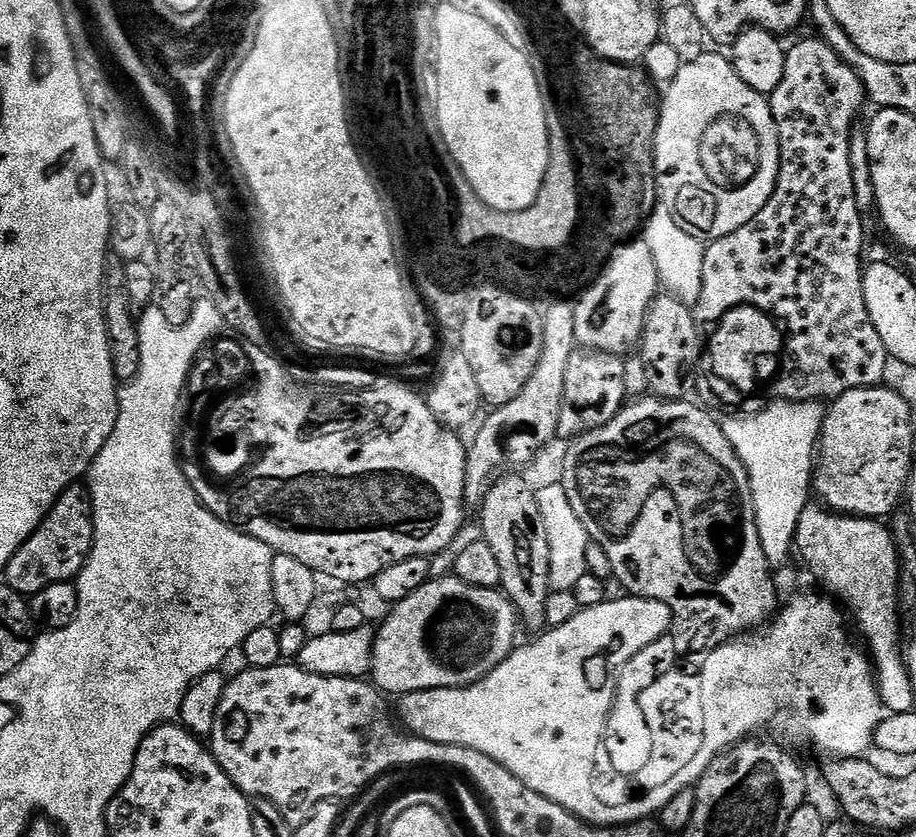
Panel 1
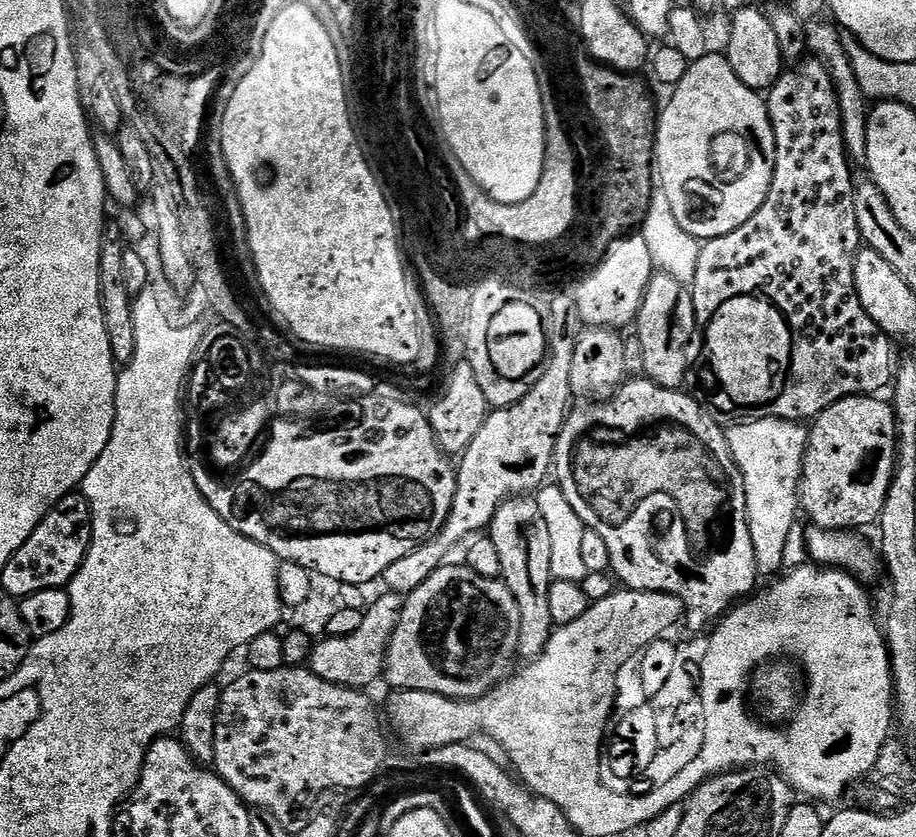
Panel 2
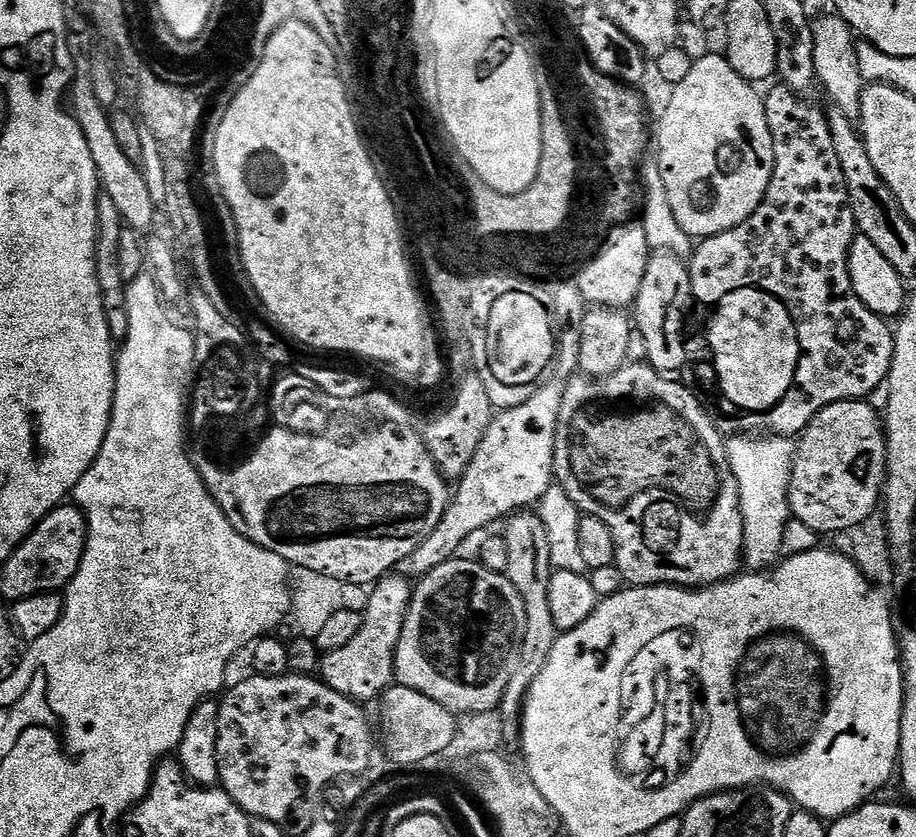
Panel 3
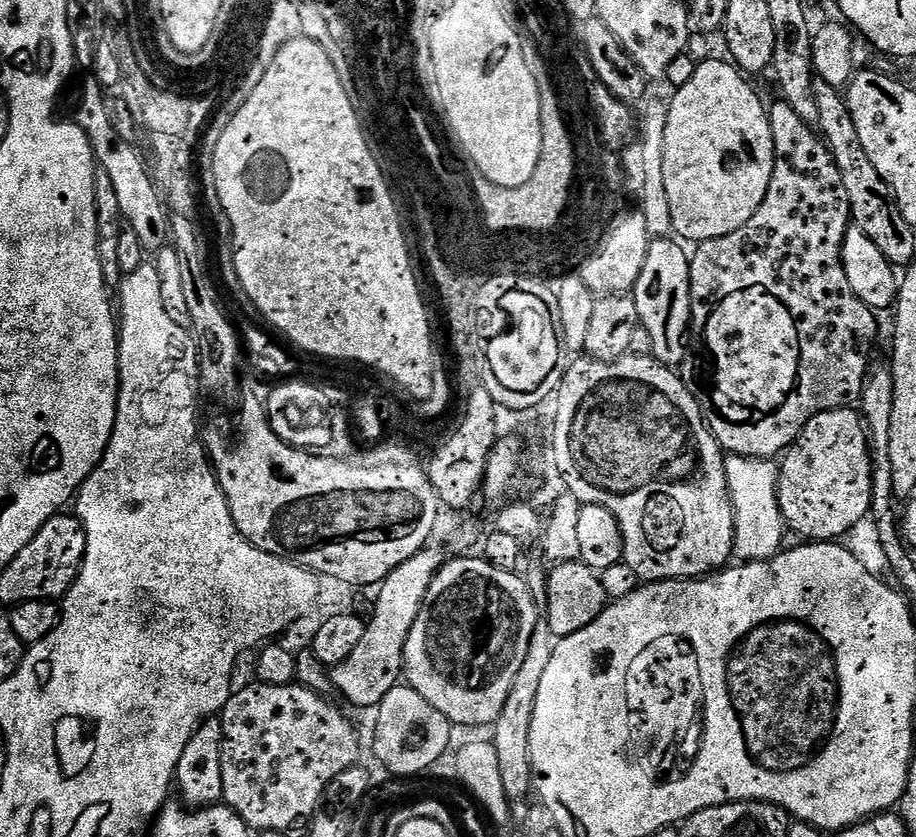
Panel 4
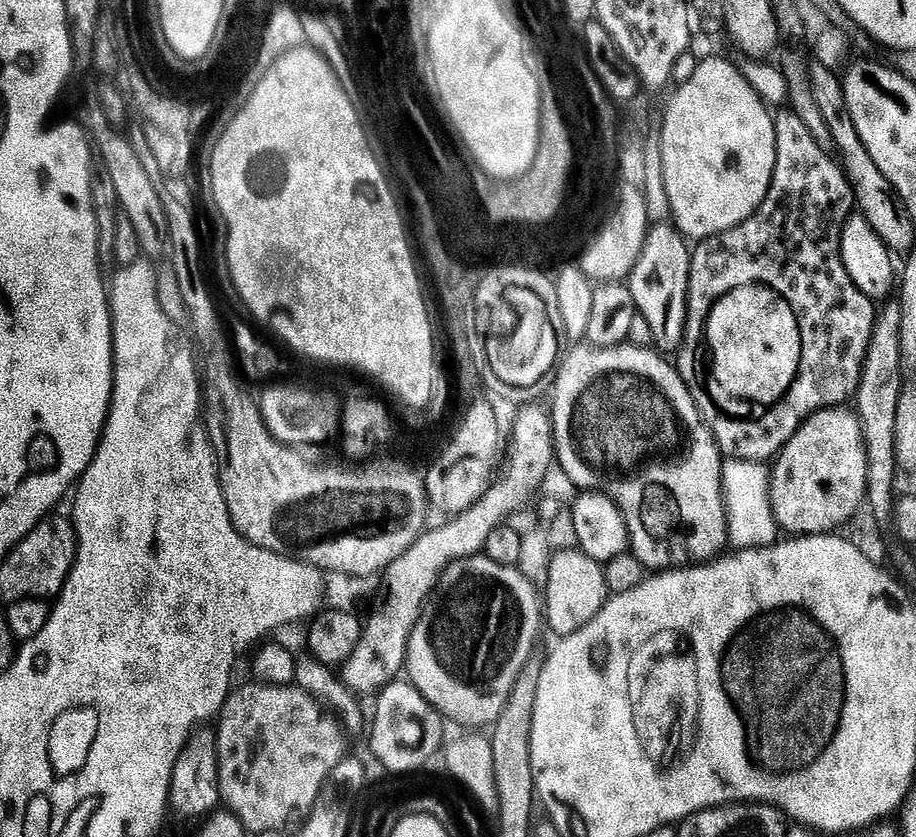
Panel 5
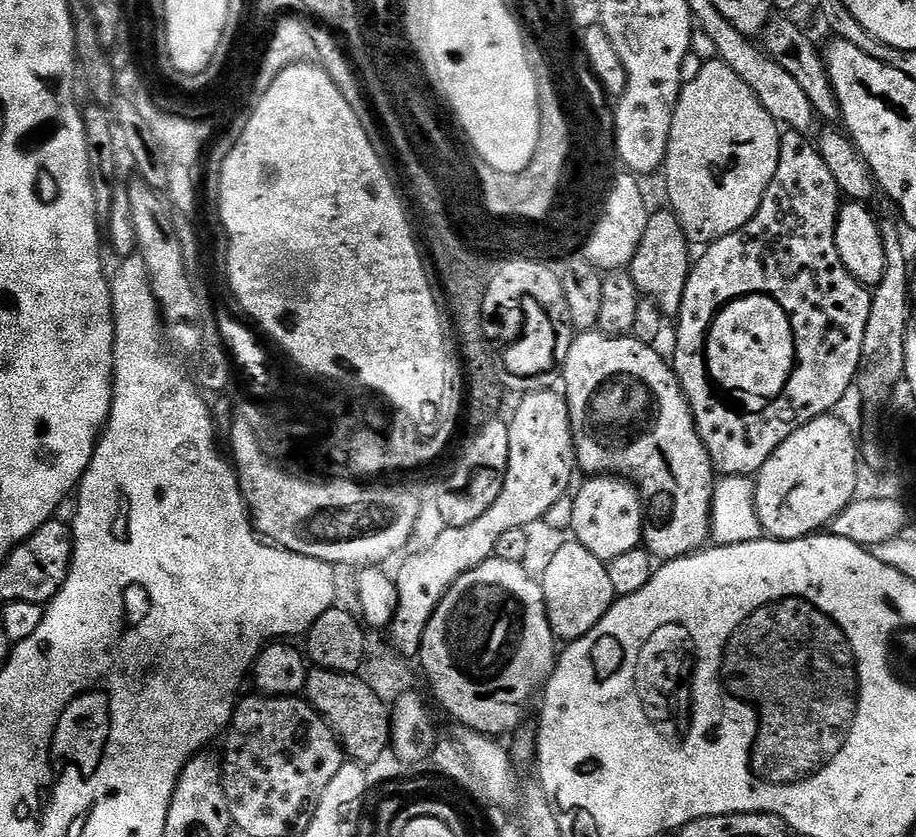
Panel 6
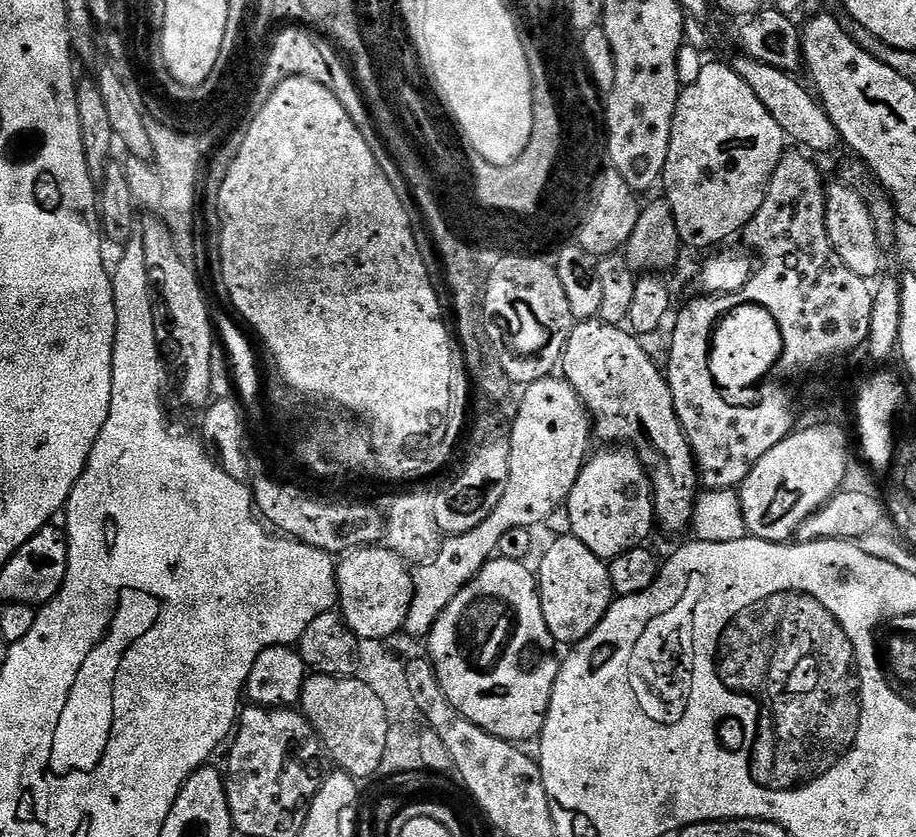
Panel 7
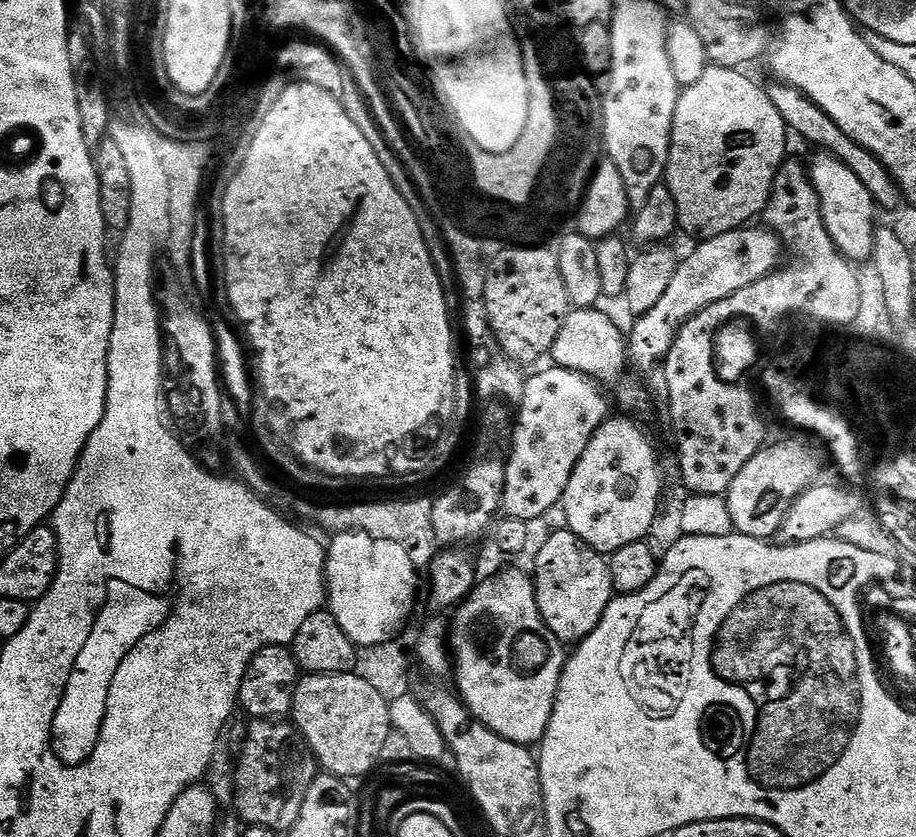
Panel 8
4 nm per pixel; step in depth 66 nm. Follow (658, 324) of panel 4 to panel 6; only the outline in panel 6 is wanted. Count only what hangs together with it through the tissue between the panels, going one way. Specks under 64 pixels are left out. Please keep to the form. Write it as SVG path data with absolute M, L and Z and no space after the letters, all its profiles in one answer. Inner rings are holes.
M671 210L653 211L646 222L646 234L634 254L630 273L637 290L650 298L660 308L664 318L675 318L679 314L682 296L687 293L687 278L690 271L690 242L684 237L682 226Z

